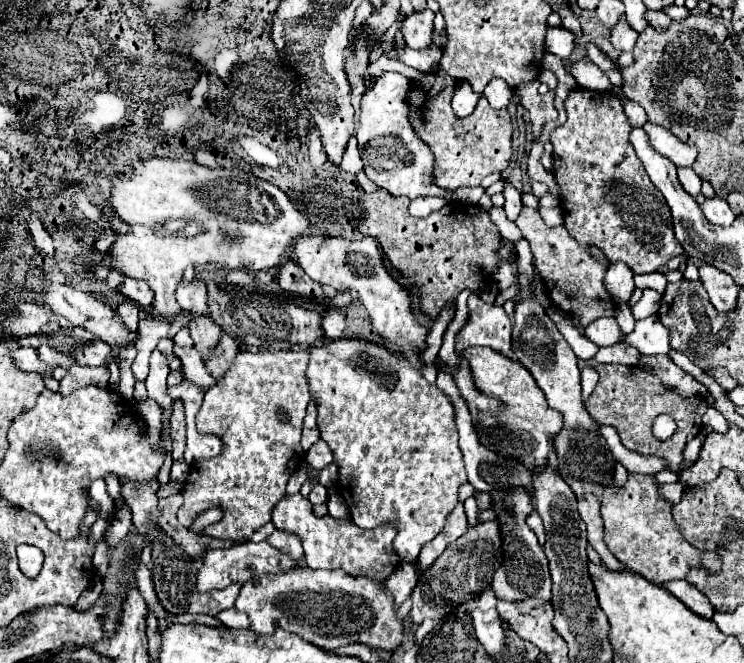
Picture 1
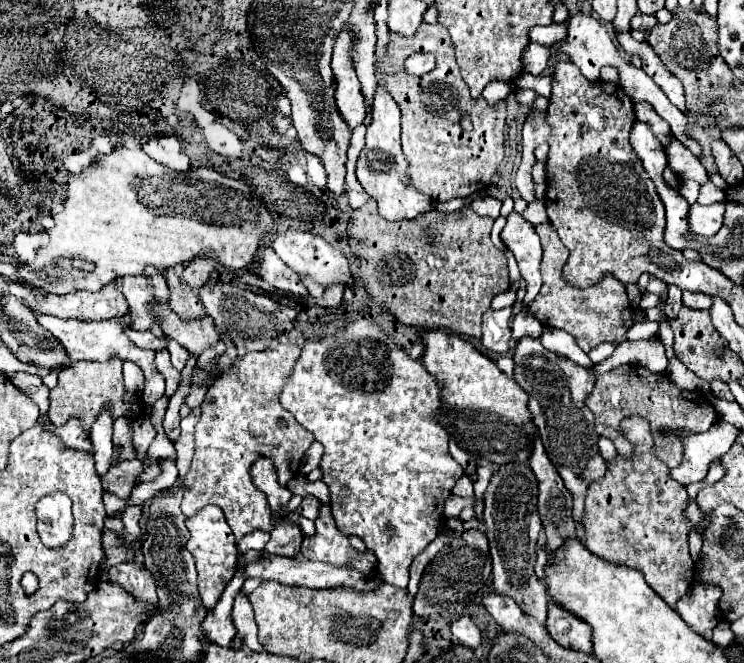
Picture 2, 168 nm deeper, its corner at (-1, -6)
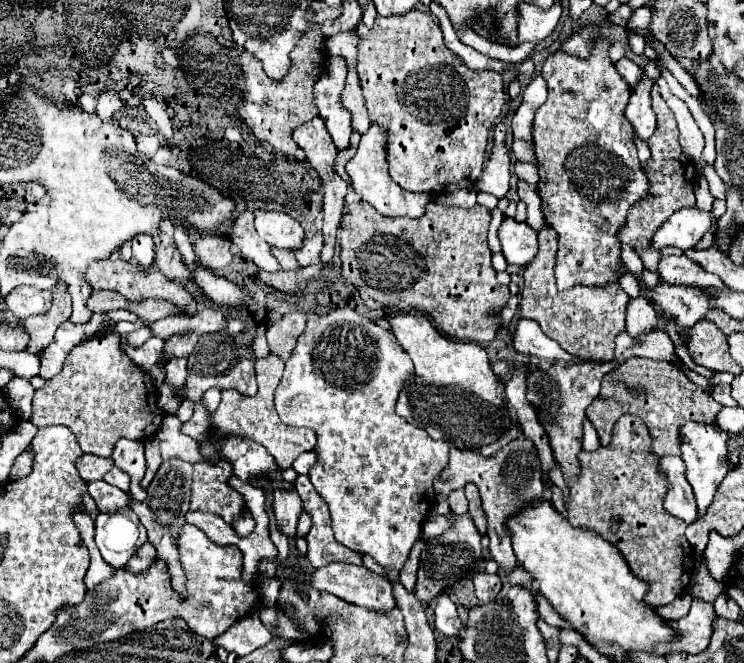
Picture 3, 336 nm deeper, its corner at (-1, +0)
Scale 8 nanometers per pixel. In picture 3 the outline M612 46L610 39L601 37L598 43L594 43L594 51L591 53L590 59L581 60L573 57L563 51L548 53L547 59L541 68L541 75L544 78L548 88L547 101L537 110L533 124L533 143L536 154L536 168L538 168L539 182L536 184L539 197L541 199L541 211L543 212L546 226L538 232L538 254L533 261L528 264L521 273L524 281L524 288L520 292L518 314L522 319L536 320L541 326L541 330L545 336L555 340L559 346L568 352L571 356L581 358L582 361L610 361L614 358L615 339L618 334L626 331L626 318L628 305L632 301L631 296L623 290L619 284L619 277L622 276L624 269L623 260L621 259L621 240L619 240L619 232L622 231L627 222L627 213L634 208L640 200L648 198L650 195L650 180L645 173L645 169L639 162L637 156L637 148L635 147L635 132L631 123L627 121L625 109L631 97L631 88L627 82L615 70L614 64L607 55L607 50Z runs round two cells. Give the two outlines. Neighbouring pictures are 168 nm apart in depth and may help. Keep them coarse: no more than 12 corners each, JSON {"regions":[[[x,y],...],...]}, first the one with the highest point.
{"regions":[[[548,53],[533,143],[557,289],[618,282],[650,195],[607,55]],[[546,225],[518,314],[582,361],[610,361],[632,298],[619,282],[559,291]]]}

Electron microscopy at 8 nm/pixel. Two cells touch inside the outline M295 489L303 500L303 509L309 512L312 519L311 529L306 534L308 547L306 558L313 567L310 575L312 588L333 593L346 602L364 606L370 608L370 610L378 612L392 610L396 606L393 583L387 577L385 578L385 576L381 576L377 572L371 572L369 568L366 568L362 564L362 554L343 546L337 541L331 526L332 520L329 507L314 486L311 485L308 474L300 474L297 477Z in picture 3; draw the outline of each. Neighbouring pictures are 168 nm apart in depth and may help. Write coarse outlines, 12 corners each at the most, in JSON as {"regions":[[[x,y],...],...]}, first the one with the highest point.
{"regions":[[[308,474],[295,489],[312,519],[306,558],[313,569],[330,562],[360,565],[362,554],[335,538],[329,507]],[[330,562],[310,584],[338,598],[387,612],[393,583],[362,563]]]}

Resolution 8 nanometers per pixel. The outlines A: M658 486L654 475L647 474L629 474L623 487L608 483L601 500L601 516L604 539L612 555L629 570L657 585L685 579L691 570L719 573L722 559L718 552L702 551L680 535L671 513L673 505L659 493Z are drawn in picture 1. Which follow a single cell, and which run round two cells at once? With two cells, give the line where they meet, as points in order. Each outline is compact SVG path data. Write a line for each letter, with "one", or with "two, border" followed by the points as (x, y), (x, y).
A: one

